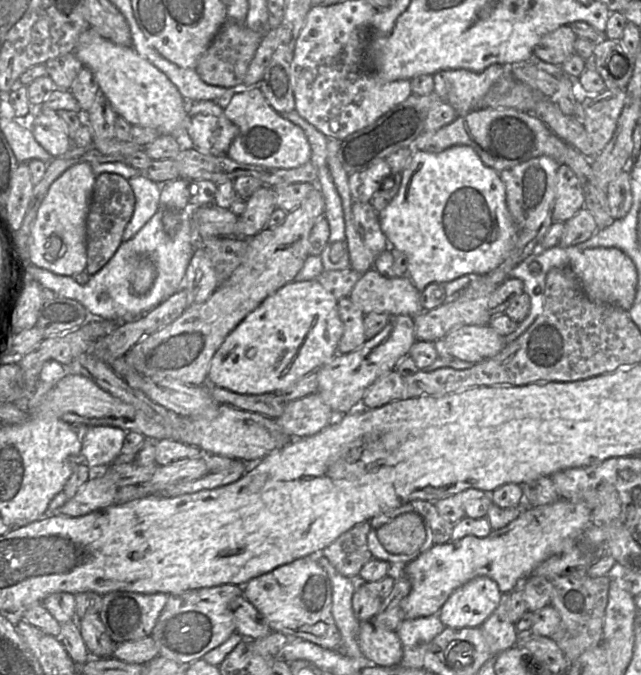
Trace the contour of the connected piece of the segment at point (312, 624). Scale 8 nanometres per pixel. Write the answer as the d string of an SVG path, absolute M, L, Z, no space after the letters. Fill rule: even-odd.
M306 556L255 577L242 586L243 596L260 612L272 632L280 632L338 652L341 634L332 616L332 587L315 556Z

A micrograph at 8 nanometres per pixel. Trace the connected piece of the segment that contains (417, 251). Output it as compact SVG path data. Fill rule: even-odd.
M456 145L439 153L413 150L401 174L398 193L378 217L390 248L407 256L407 275L420 292L430 283L446 284L463 275L486 274L506 259L518 234L507 207L505 185L500 173L486 166L472 147Z

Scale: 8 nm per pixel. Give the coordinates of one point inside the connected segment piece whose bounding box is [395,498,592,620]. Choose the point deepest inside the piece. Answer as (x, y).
(508, 555)

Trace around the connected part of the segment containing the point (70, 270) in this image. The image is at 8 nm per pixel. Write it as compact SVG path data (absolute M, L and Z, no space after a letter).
M83 162L68 168L52 183L31 229L29 260L32 265L65 276L73 276L85 270L86 218L95 181L91 164Z

